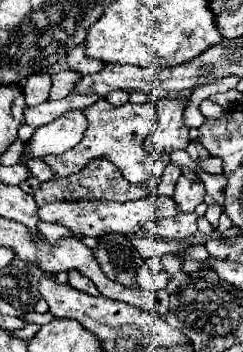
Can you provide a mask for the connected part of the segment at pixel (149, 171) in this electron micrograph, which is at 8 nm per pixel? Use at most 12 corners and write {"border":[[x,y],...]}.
{"border":[[102,99],[82,140],[44,162],[54,178],[110,160],[130,184],[160,178],[169,154],[144,152],[156,104]]}

